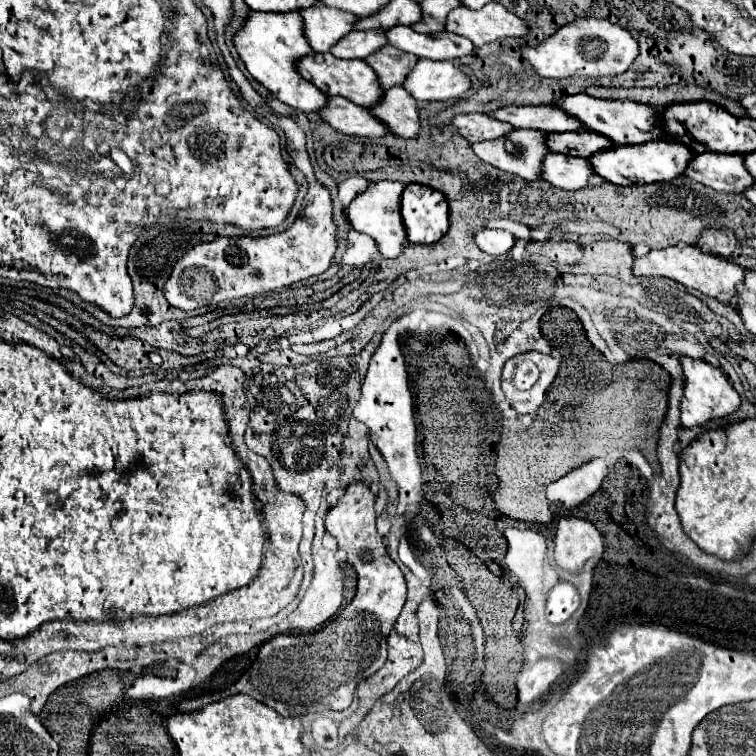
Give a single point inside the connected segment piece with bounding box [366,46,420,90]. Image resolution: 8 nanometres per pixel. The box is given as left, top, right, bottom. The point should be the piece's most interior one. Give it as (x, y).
(392, 66)

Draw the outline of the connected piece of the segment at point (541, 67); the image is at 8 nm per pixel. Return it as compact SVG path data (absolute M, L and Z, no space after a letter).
M586 18L586 20L576 20L572 24L566 24L552 38L544 40L536 48L524 48L524 58L544 78L568 78L568 76L594 76L594 78L598 78L598 76L618 76L618 74L624 74L632 66L632 62L638 58L638 52L640 52L638 50L638 42L622 26L610 24L608 20Z

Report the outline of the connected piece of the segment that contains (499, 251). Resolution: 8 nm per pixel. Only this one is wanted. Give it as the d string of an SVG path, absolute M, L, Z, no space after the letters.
M480 230L476 232L476 244L480 250L484 250L486 254L492 256L504 256L512 250L514 246L514 236L510 232L502 232L502 230Z

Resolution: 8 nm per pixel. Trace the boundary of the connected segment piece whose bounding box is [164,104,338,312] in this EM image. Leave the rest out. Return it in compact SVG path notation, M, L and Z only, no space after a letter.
M256 108L262 116L266 116L272 124L278 124L286 134L286 150L292 156L294 164L306 174L308 194L302 204L302 212L298 220L286 232L260 236L260 238L216 238L208 244L194 246L184 258L180 258L164 286L166 300L184 312L210 306L222 300L232 300L240 296L274 292L294 282L306 280L310 276L320 276L328 270L334 252L338 248L338 228L332 216L332 198L326 186L322 186L312 170L308 152L306 152L306 134L304 130L290 118L290 126L282 122L284 116L278 116L266 108Z

